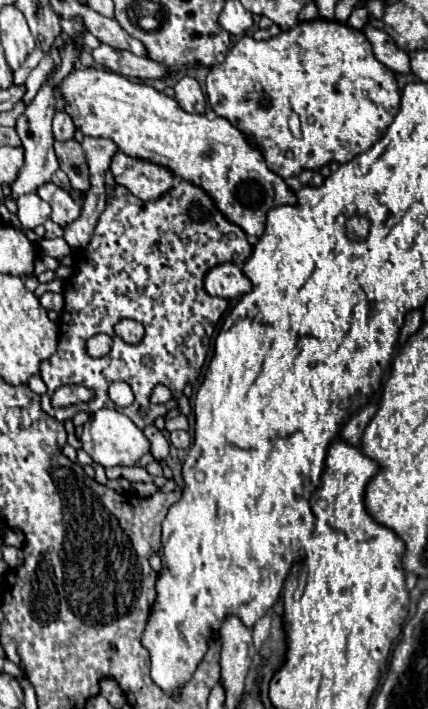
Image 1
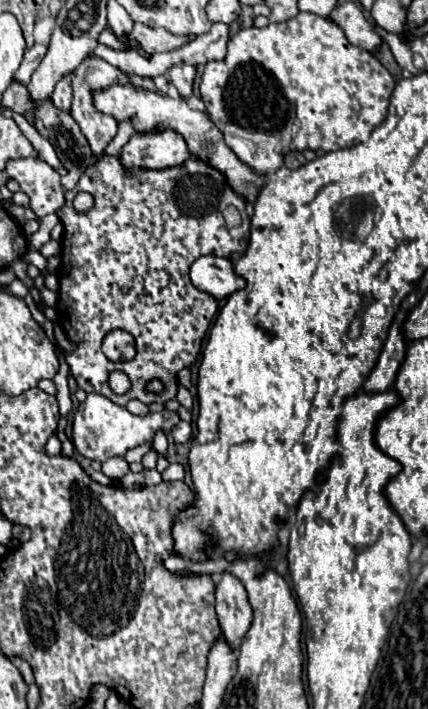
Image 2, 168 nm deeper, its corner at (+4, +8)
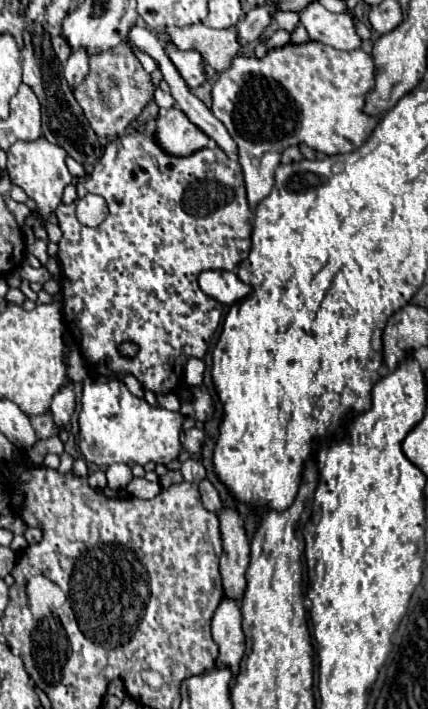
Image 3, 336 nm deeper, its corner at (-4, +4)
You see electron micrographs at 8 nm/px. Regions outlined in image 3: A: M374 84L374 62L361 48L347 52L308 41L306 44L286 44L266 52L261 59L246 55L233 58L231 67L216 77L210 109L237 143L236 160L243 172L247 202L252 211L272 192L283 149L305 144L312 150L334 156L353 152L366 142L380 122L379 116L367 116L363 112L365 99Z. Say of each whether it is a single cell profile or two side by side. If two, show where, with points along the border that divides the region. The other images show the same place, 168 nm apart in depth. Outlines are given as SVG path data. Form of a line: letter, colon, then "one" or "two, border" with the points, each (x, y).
A: one

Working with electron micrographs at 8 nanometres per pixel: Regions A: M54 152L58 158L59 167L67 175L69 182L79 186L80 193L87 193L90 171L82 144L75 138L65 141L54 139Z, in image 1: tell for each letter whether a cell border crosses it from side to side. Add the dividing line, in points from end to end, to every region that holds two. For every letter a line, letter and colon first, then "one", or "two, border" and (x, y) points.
A: one

